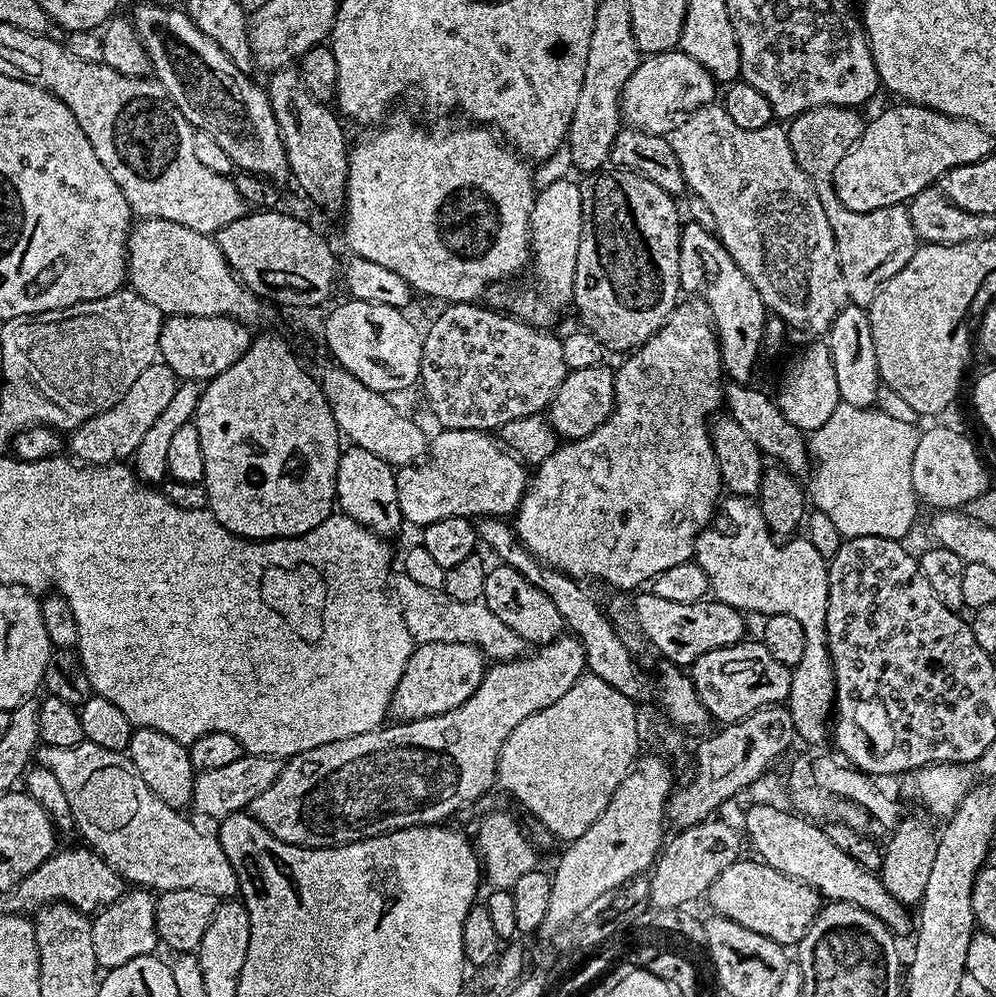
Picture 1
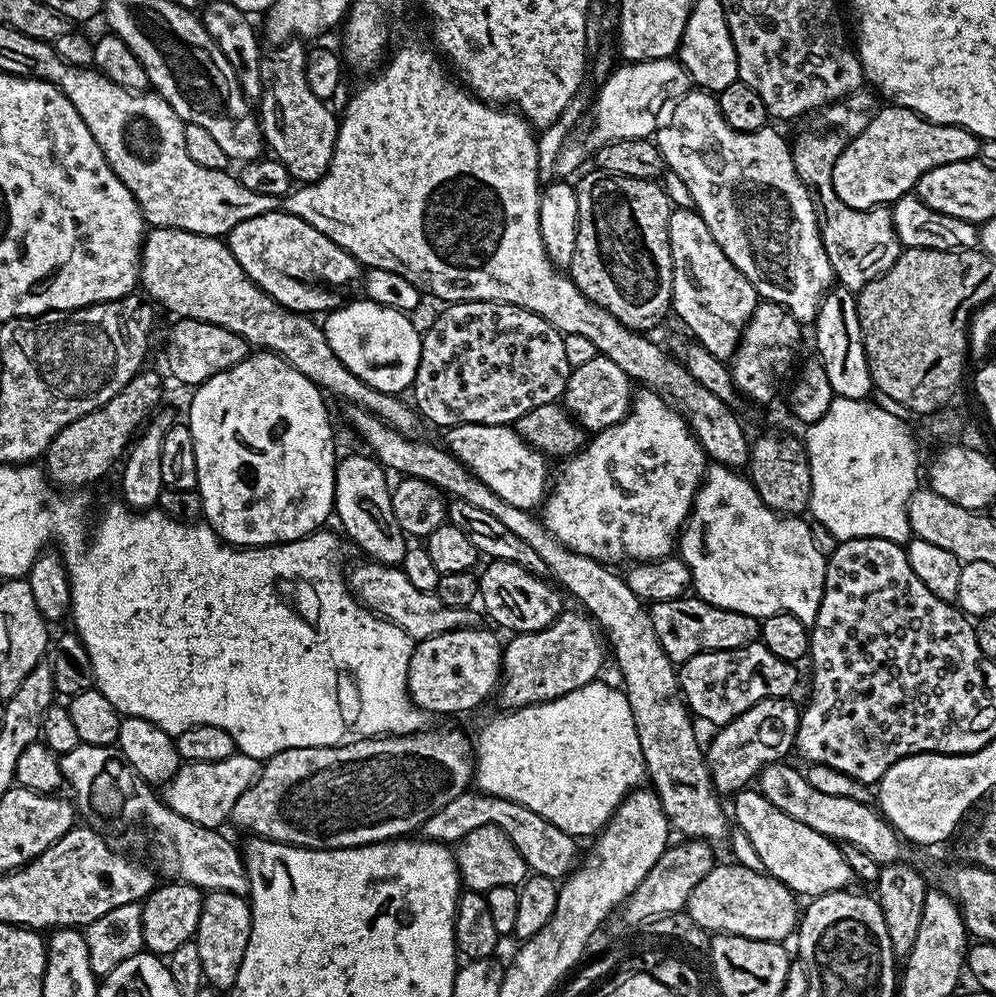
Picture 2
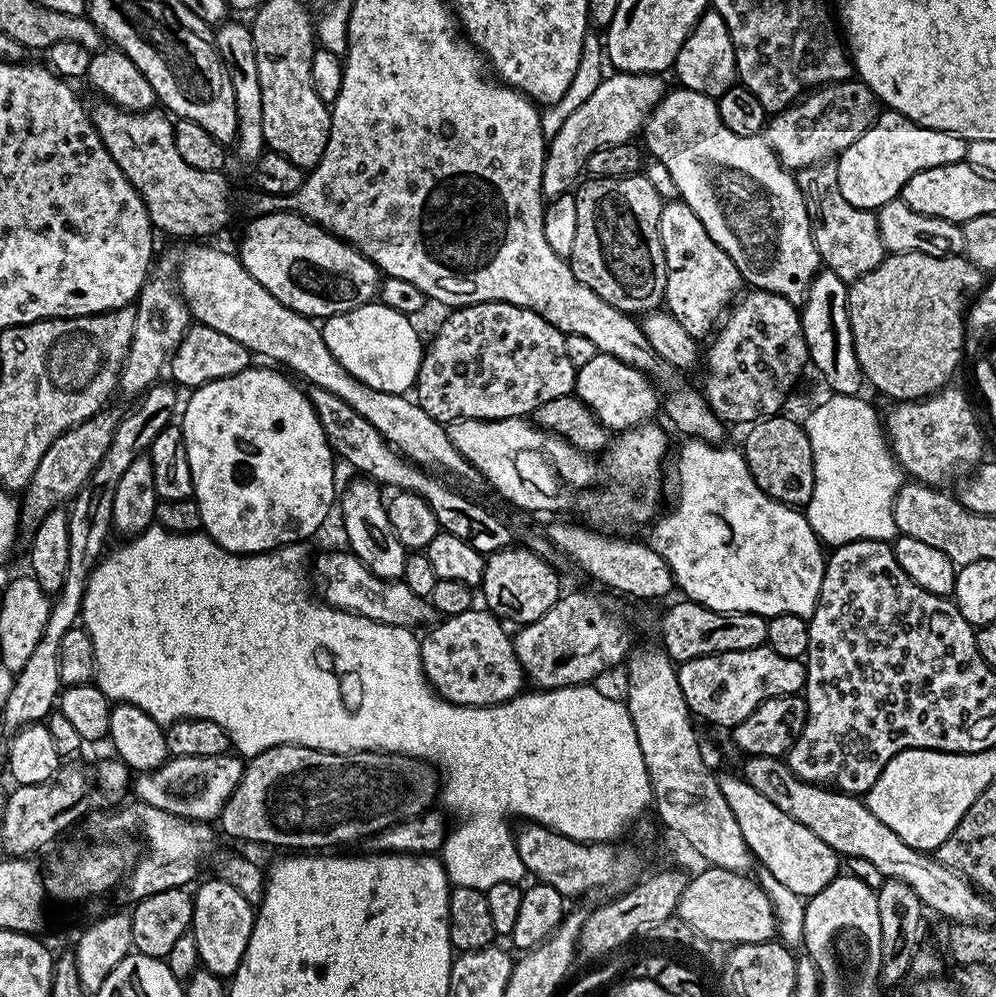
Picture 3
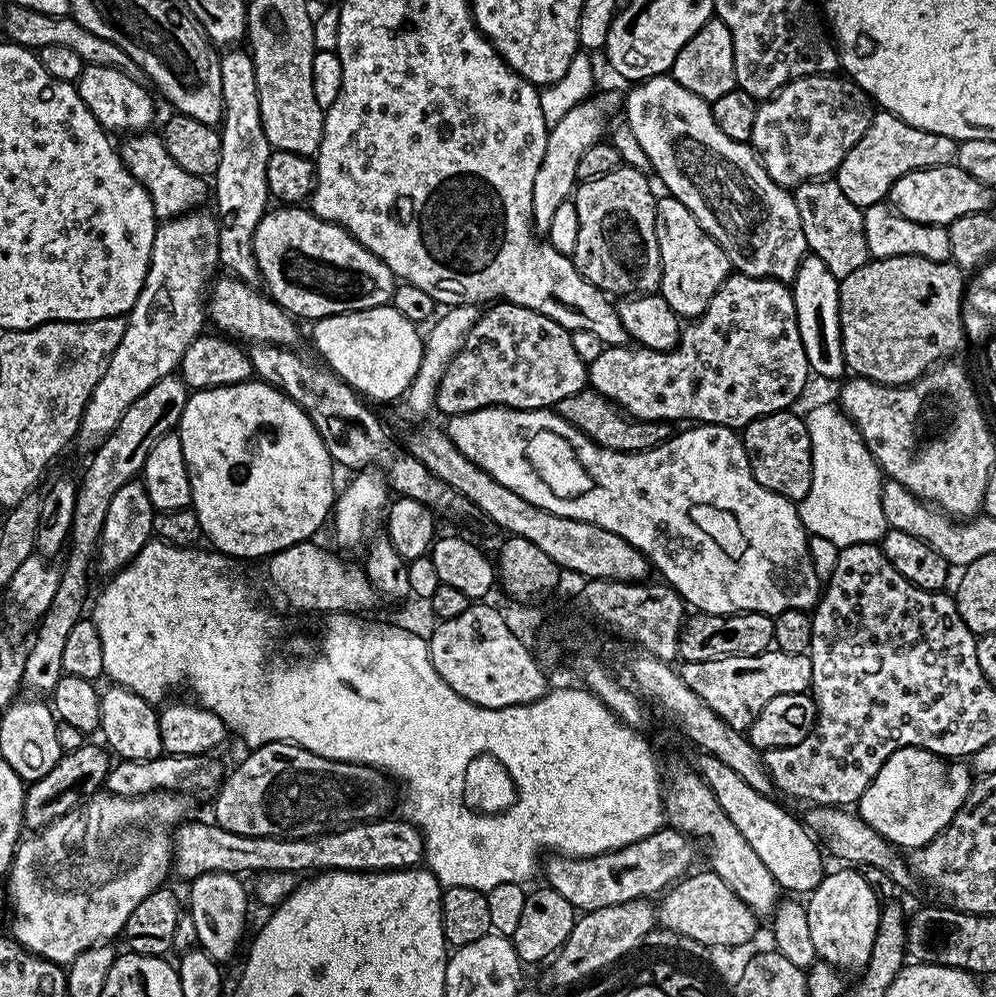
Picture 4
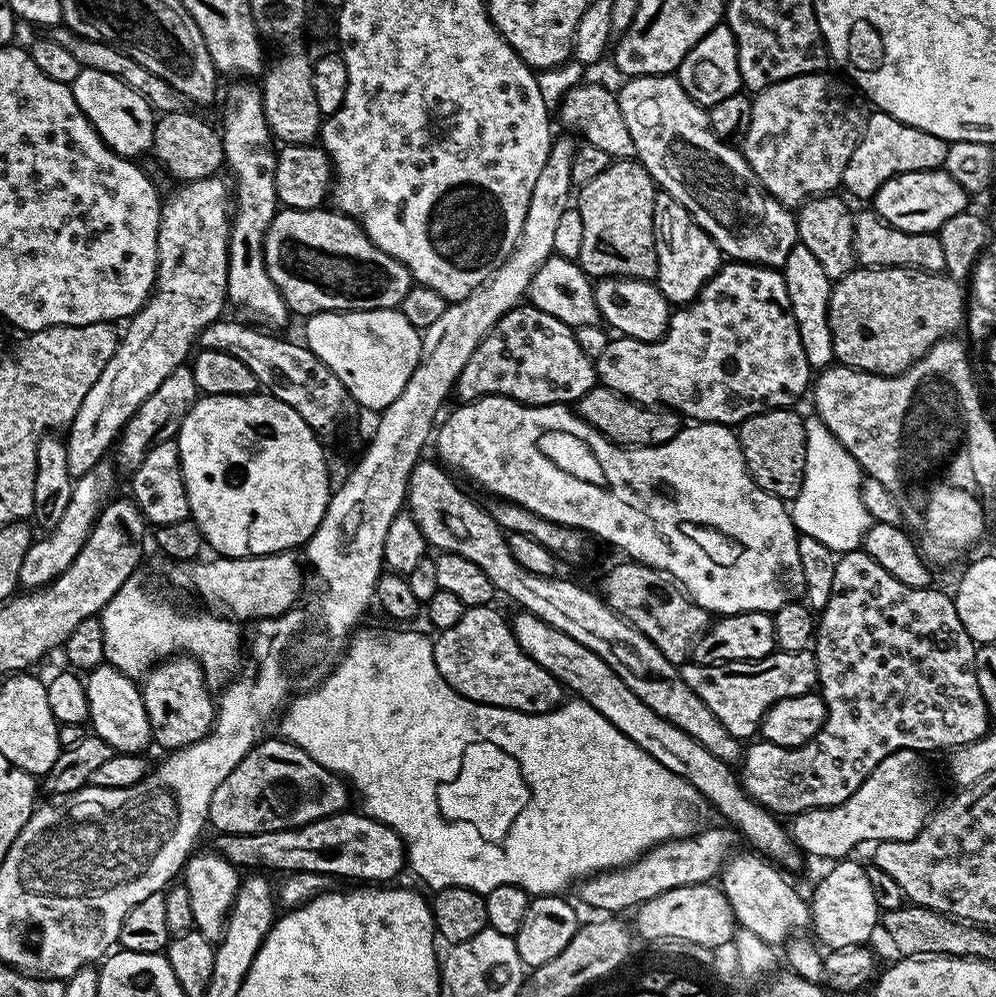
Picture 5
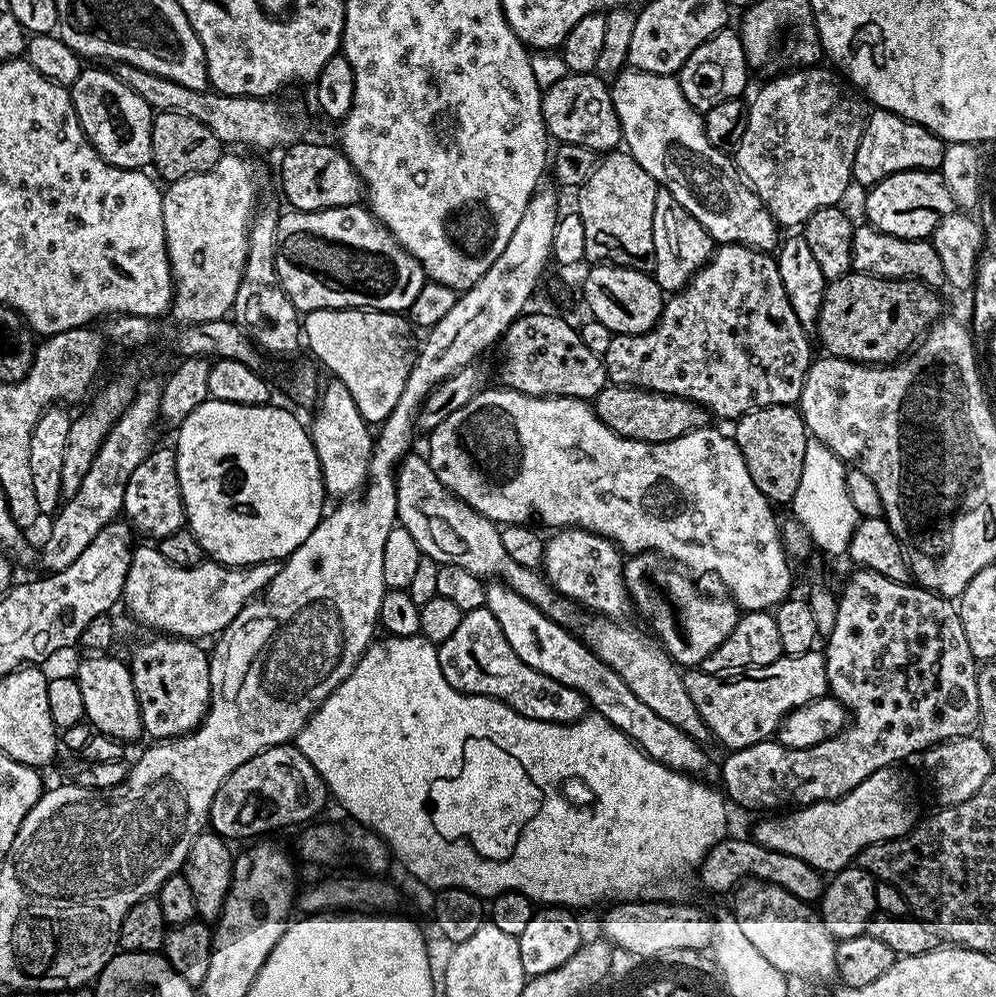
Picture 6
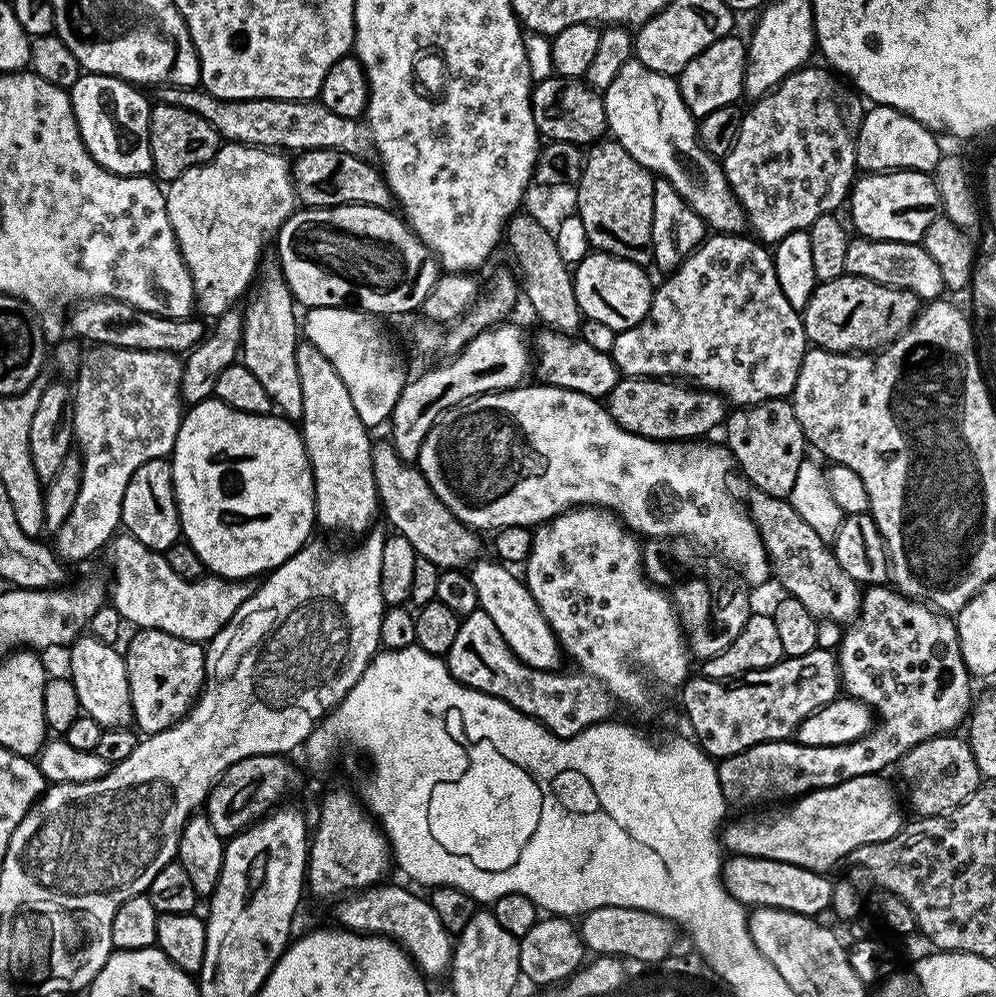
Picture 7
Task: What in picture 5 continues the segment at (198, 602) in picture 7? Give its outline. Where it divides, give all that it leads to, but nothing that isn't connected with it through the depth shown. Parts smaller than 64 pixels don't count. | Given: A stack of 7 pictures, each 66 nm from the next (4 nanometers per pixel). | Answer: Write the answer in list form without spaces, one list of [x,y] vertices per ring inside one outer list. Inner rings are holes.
[[[292,550],[261,556],[217,555],[212,558],[216,560],[201,558],[195,562],[177,563],[169,570],[168,576],[178,587],[197,592],[204,603],[201,605],[215,615],[236,622],[252,622],[257,618],[281,616],[301,603],[306,568],[301,557],[299,560],[296,555]]]

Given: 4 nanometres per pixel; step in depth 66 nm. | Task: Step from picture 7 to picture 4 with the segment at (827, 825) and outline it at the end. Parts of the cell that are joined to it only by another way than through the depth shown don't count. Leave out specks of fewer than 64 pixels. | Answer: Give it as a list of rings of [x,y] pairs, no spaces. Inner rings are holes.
[[[925,748],[894,750],[882,762],[882,770],[874,774],[870,786],[866,786],[858,801],[858,814],[897,849],[923,848],[958,814],[973,783],[974,776],[967,763],[949,762]]]

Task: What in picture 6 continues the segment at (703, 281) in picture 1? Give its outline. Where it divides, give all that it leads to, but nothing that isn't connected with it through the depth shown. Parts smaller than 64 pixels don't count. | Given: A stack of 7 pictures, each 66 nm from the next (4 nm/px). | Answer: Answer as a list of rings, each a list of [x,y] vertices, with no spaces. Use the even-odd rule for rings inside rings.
[[[657,187],[654,198],[654,258],[656,267],[654,275],[658,286],[665,292],[671,294],[679,292],[684,288],[698,269],[712,259],[714,241],[712,235],[670,194],[670,190]]]

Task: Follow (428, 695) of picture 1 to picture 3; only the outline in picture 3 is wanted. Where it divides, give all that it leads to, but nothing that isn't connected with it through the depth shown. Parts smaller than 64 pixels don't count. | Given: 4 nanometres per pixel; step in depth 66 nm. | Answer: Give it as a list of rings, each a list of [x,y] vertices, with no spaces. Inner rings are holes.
[[[487,610],[463,612],[457,616],[449,616],[439,621],[437,628],[427,629],[428,637],[420,640],[420,657],[428,683],[436,693],[452,704],[465,704],[471,708],[482,708],[489,704],[505,704],[507,700],[521,695],[526,684],[526,677],[520,659],[516,656],[513,637],[508,636],[505,625],[499,616],[493,616]]]

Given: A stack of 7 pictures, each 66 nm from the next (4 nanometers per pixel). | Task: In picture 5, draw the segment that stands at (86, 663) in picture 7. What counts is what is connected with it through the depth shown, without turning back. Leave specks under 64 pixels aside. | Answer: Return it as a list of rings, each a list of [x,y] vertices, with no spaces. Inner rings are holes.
[[[105,662],[100,664],[97,668],[93,668],[91,672],[87,673],[86,683],[84,685],[84,689],[86,690],[86,698],[88,699],[88,718],[87,723],[92,724],[91,731],[98,738],[102,738],[102,742],[106,742],[109,746],[112,747],[113,753],[116,754],[140,754],[145,750],[144,747],[149,747],[152,744],[152,731],[150,730],[150,718],[146,714],[146,706],[144,705],[144,694],[141,688],[141,685],[137,683],[135,679],[131,676],[127,676],[126,674],[122,674],[118,669],[112,667],[111,664]]]

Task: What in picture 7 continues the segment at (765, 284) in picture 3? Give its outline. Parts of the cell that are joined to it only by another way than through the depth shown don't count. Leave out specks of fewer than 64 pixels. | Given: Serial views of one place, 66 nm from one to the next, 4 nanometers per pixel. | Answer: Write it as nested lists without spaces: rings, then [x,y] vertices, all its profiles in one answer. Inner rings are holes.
[[[633,58],[622,66],[622,70],[618,70],[614,82],[603,89],[602,95],[611,139],[622,145],[634,162],[659,179],[668,180],[709,229],[720,234],[745,231],[744,208],[736,201],[723,163],[708,153],[697,140],[697,117],[686,106],[680,85],[673,77],[658,74]]]

